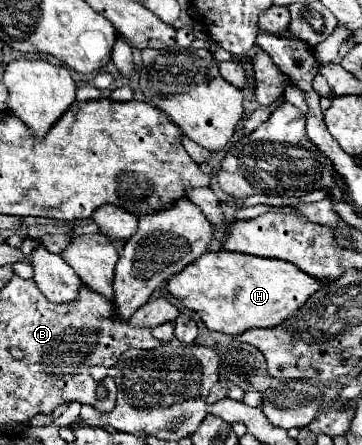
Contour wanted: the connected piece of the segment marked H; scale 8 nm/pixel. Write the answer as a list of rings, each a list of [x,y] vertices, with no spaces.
[[[207,251],[175,273],[167,291],[205,323],[207,329],[239,335],[253,327],[273,327],[291,317],[323,283],[281,259],[263,259],[233,251]]]

